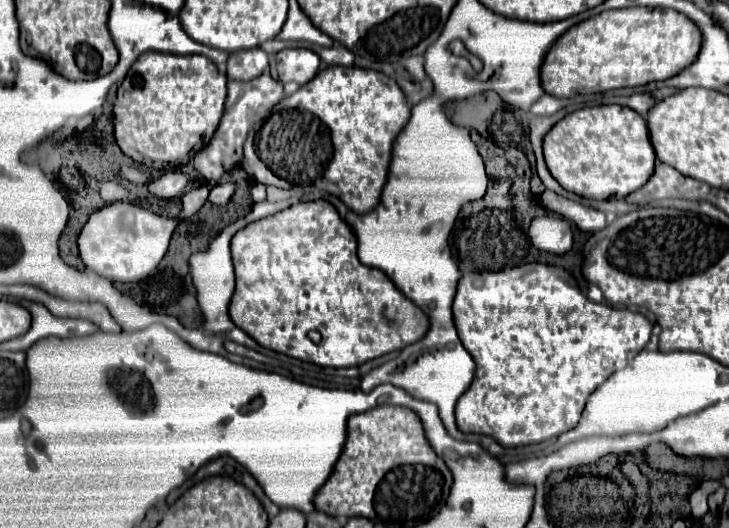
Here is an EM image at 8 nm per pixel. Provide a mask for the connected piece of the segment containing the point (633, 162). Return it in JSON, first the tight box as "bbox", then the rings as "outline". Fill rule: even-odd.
{"bbox":[543,105,655,199],"outline":[[[601,105],[569,113],[543,139],[547,169],[557,183],[589,199],[621,199],[649,181],[655,167],[655,151],[645,119],[629,107]]]}

